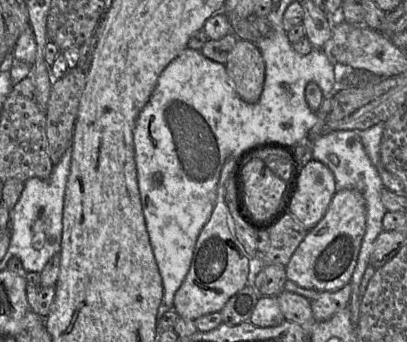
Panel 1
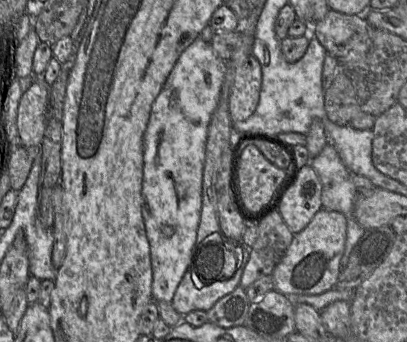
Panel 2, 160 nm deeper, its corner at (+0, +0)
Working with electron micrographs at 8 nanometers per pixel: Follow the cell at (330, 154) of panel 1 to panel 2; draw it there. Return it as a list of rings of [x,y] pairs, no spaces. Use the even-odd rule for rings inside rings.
[[[328,142],[323,150],[308,165],[317,173],[321,185],[322,209],[341,212],[347,219],[347,236],[341,268],[349,259],[350,253],[362,237],[365,229],[354,217],[354,204],[358,196],[351,173],[344,165],[333,144]]]

